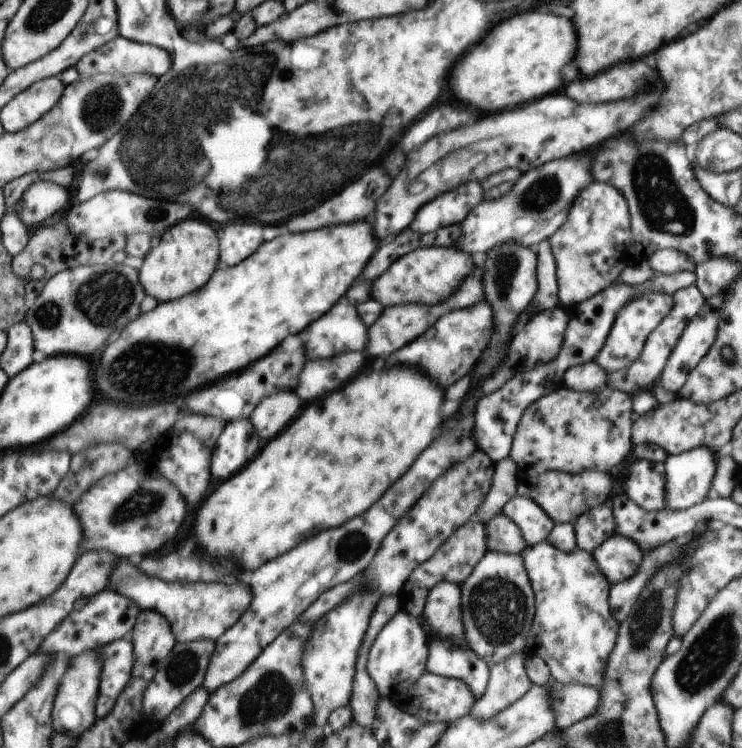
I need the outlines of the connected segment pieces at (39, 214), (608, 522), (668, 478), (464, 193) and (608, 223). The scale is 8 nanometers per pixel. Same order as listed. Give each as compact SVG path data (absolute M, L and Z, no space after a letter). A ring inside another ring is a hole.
M44 180L30 185L15 204L15 213L28 228L42 224L46 218L67 210L74 203L66 187Z
M610 504L595 506L573 524L577 547L593 552L614 534L614 517Z
M698 447L679 455L668 455L665 464L665 508L681 511L696 506L708 498L716 474L718 454L706 447Z
M467 182L458 188L437 195L434 200L424 203L417 211L410 228L414 232L426 234L442 227L458 225L468 213L478 206L483 198L479 182Z
M596 181L581 190L577 200L571 206L568 220L549 238L549 241L557 262L559 304L570 311L577 304L614 285L617 276L622 271L622 266L630 261L628 246L632 246L633 234L628 203L619 190Z

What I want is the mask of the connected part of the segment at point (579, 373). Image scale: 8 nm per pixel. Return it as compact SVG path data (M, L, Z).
M595 360L570 367L564 376L564 386L575 391L592 392L607 386L607 374Z

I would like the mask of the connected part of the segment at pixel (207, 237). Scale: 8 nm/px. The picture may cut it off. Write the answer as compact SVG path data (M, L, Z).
M196 215L171 226L162 236L160 244L151 248L143 258L139 281L147 295L159 303L179 299L195 292L211 280L212 274L220 266L219 229L208 220Z

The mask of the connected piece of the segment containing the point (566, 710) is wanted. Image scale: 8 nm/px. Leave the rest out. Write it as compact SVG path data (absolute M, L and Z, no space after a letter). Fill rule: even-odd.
M550 680L549 697L555 712L555 726L560 730L592 717L599 710L599 689L578 683L563 685Z

